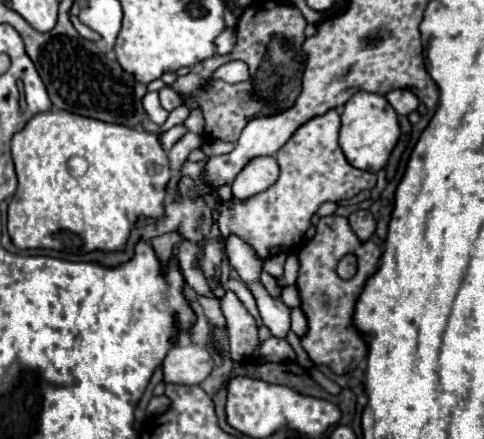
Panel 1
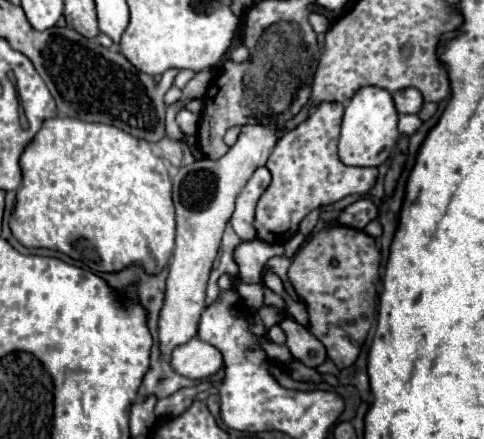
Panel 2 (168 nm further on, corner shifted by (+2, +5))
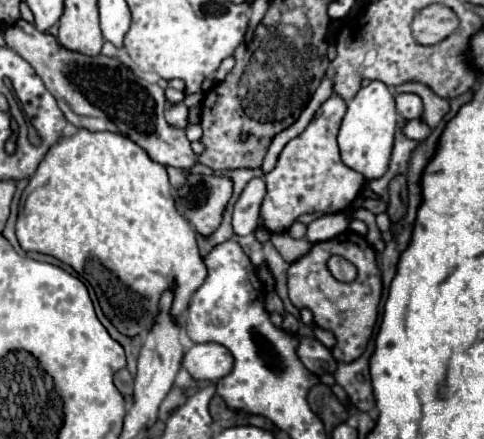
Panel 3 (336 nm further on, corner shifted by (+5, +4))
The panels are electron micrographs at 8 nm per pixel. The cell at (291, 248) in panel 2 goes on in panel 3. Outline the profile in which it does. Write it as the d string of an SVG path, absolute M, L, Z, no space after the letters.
M331 213L331 215L323 215L323 217L315 219L307 227L307 239L311 243L317 243L317 241L327 241L331 237L341 235L349 227L349 221L345 221L345 219L347 217L343 217L343 213Z

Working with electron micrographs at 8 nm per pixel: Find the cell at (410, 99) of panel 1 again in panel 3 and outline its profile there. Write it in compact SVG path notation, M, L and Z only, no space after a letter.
M403 93L403 95L395 95L397 101L397 111L401 117L405 119L419 119L423 113L423 101L419 95L415 93Z

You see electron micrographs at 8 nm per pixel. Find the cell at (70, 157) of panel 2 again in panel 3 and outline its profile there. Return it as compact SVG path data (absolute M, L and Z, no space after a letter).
M79 129L77 135L63 137L49 149L27 189L29 195L17 219L19 245L25 251L51 255L73 267L77 275L93 287L103 315L119 333L135 337L151 331L159 315L159 299L173 287L171 317L173 321L179 321L191 295L205 281L207 269L197 249L195 231L175 209L175 199L163 165L151 161L139 145L123 135Z

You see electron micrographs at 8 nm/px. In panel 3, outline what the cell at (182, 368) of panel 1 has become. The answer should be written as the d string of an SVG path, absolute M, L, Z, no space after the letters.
M219 343L193 345L185 357L183 367L197 381L219 381L233 369L231 351Z

